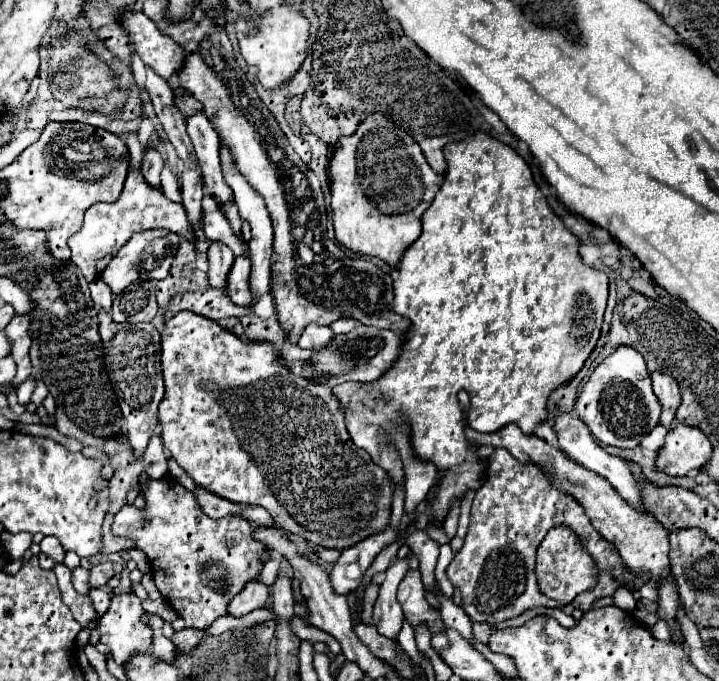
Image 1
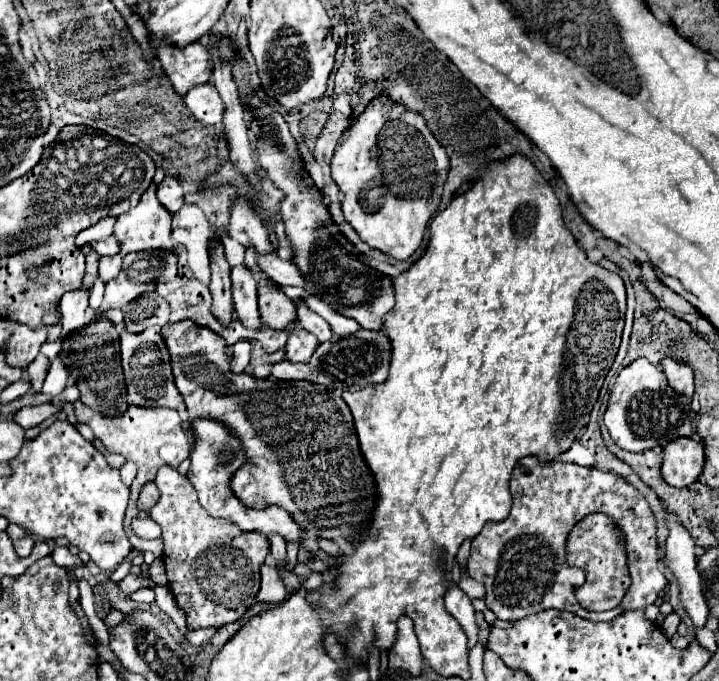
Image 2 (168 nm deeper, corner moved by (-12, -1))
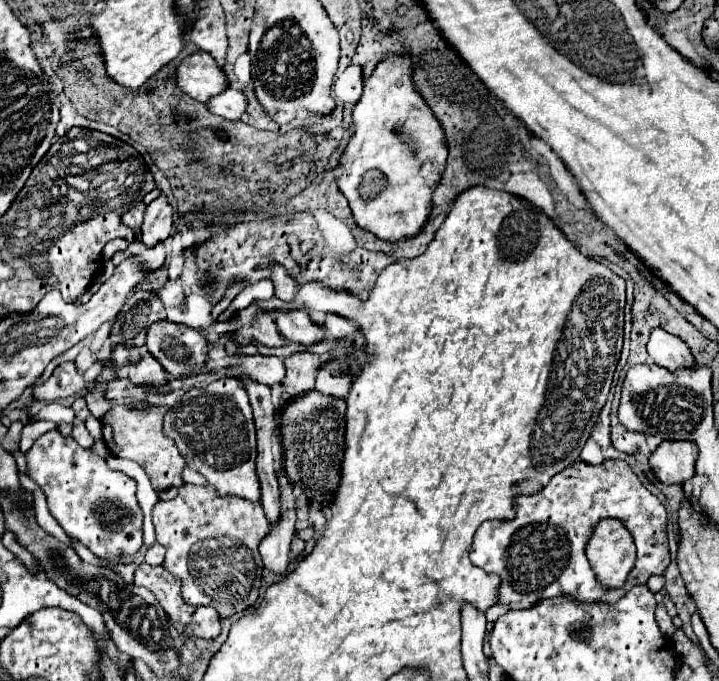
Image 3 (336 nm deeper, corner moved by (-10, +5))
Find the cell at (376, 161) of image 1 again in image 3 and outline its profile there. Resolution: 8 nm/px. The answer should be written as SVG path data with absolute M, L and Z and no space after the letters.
M390 53L376 65L372 77L364 85L364 95L352 111L356 133L350 137L350 143L338 165L340 177L336 181L350 203L356 225L374 233L382 241L400 241L422 231L432 213L432 191L444 173L448 157L444 131L432 109L414 89L412 71L414 65L410 53Z

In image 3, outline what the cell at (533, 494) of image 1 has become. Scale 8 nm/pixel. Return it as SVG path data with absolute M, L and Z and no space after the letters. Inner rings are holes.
M604 461L602 465L588 465L588 463L574 463L566 467L562 473L554 475L552 481L536 495L530 497L516 497L516 517L512 521L488 521L484 523L474 537L470 559L474 565L484 569L486 573L498 573L502 577L500 585L500 603L508 605L510 609L526 609L536 605L542 599L552 599L558 595L574 595L580 601L606 601L614 603L632 587L646 583L652 575L664 575L666 567L670 565L670 551L668 551L668 535L664 531L666 525L666 509L664 505L638 481L634 471L626 461ZM600 519L620 519L624 527L634 537L638 557L636 565L630 571L626 583L620 591L604 591L596 579L586 557L585 549L588 539L598 525Z

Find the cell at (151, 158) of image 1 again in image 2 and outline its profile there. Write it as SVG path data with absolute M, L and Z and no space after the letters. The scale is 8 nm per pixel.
M166 175L164 181L158 185L158 201L168 207L168 211L176 213L180 209L180 205L184 203L184 191L180 181L174 175Z

